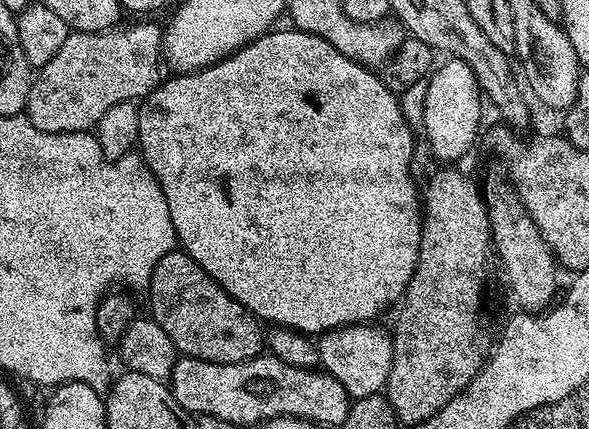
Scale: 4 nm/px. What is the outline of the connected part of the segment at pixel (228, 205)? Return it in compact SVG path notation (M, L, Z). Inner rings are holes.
M274 29L265 35L260 35L255 41L248 43L246 47L240 47L238 51L220 59L215 65L205 67L202 71L186 71L174 74L173 79L166 78L155 90L144 99L140 100L139 106L139 133L137 142L139 144L139 154L144 159L151 173L157 178L157 184L161 187L163 197L167 201L167 209L171 213L171 225L175 225L175 233L180 250L186 251L192 259L199 264L228 293L239 301L252 315L257 316L258 320L264 321L269 325L278 327L288 327L293 331L300 331L310 337L320 337L326 331L334 331L336 327L350 327L353 323L368 323L376 320L376 315L381 315L389 306L396 304L404 296L407 285L415 273L415 265L419 261L419 247L421 245L421 220L423 218L423 203L419 198L419 187L413 184L413 142L415 136L405 114L400 107L398 96L392 89L380 79L376 70L370 69L363 64L356 63L351 57L345 57L343 53L335 49L330 41L325 41L323 37L315 33L290 29L291 31L280 31Z

